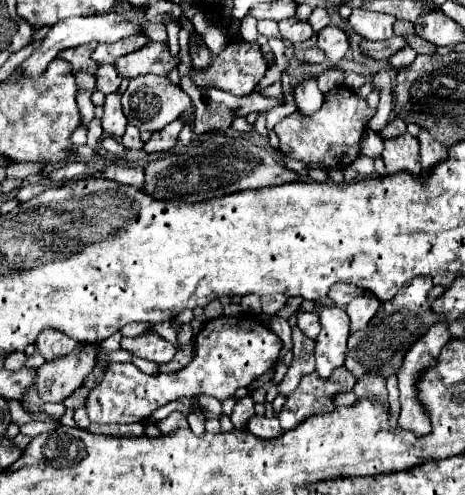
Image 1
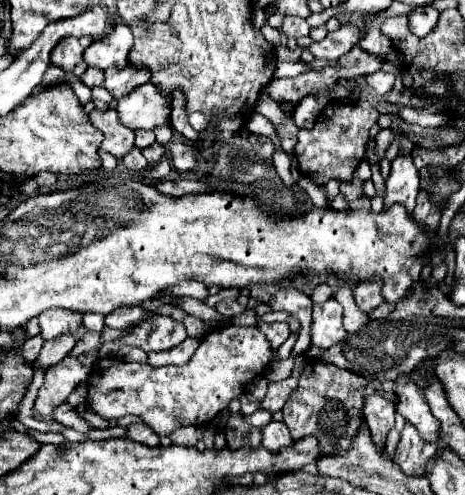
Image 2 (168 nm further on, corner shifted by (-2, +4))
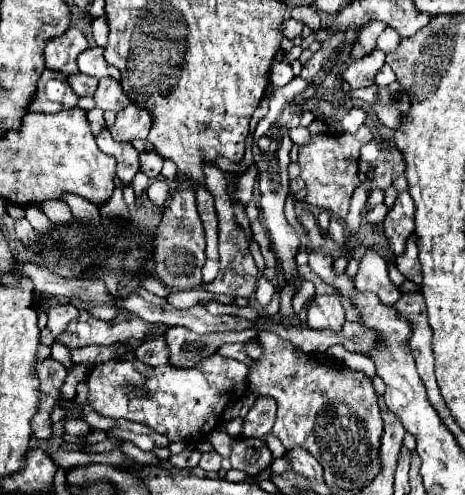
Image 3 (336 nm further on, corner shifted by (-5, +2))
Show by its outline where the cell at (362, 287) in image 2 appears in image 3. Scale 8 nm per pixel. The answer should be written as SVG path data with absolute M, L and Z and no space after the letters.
M368 249L362 255L358 275L354 277L354 285L358 291L376 293L380 297L380 301L386 305L394 305L400 299L398 287L388 277L386 261L374 249Z

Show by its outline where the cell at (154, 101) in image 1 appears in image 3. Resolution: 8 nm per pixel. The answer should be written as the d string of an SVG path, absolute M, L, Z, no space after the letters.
M130 103L126 109L116 113L116 123L110 127L110 133L118 141L146 139L152 127L152 113L146 107Z

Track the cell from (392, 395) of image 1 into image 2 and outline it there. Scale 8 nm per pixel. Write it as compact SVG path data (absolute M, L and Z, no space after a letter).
M395 428L391 429L389 434L387 435L385 452L387 454L388 459L390 459L391 461L393 461L400 438L400 432L398 432Z

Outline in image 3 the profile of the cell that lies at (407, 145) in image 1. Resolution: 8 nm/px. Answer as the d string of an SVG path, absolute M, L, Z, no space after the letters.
M406 189L396 197L396 203L384 217L384 235L388 237L388 245L396 255L404 251L404 243L414 231L414 211L414 199Z

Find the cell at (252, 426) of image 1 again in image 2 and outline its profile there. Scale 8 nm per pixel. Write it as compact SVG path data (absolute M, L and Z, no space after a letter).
M271 421L269 425L263 427L263 447L269 449L271 453L279 453L283 447L291 447L291 445L293 445L293 439L283 421L281 423Z

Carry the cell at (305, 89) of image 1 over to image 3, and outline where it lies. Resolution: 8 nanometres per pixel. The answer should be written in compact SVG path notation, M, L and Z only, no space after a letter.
M294 127L290 129L290 139L296 143L296 145L306 145L310 141L310 131L308 127Z

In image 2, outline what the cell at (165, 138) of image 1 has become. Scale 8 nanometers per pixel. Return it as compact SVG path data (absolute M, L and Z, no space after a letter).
M153 143L151 147L143 149L141 153L143 153L145 159L149 161L149 165L155 165L155 163L159 163L159 161L163 159L163 155L165 155L165 147L161 147L159 143Z

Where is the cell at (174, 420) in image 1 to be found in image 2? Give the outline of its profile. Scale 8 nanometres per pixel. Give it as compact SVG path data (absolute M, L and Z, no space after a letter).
M179 427L179 429L175 429L169 437L171 437L171 441L173 441L175 445L193 447L193 445L197 445L197 441L203 437L203 431L201 431L201 427Z

